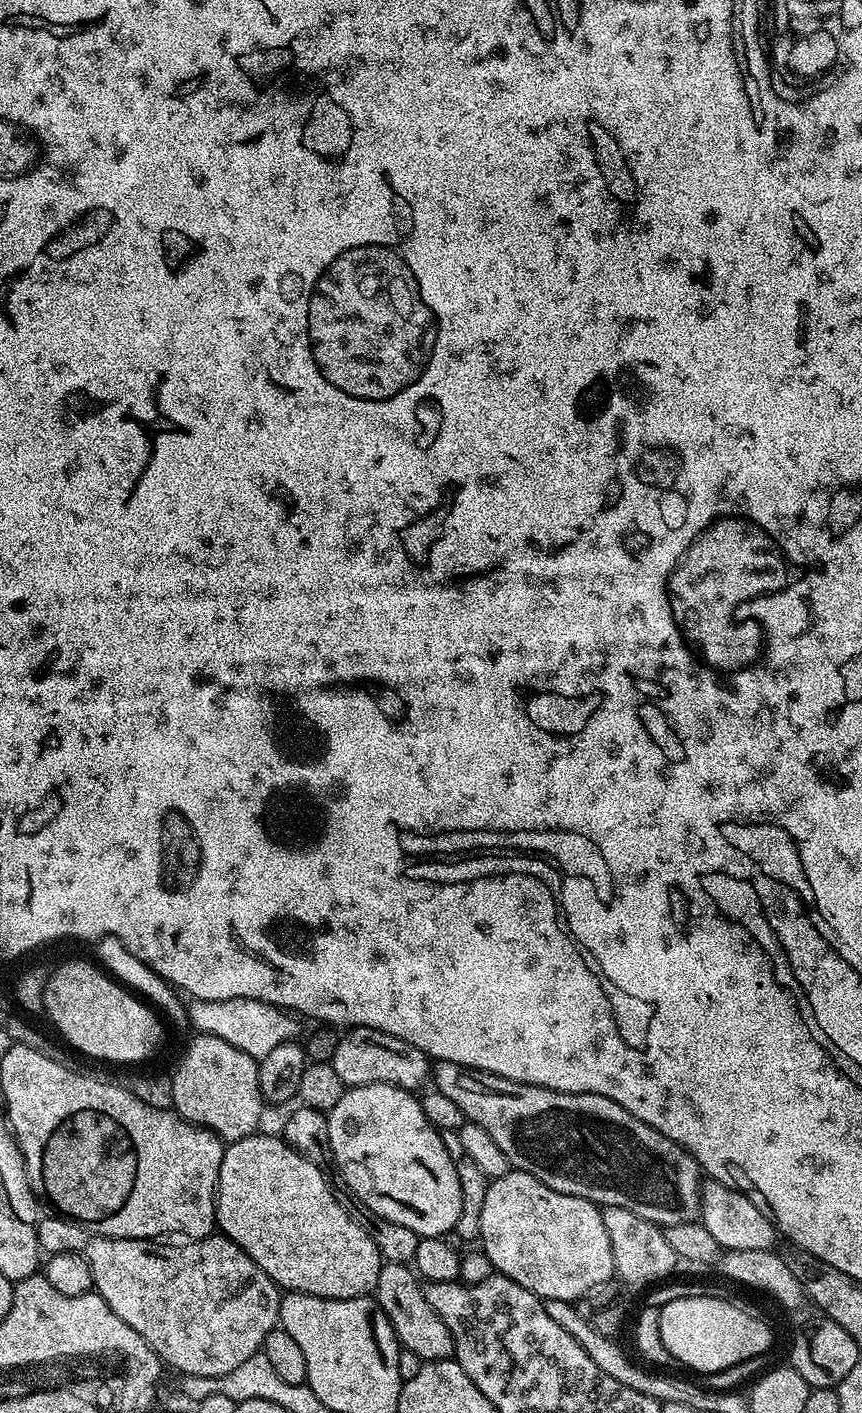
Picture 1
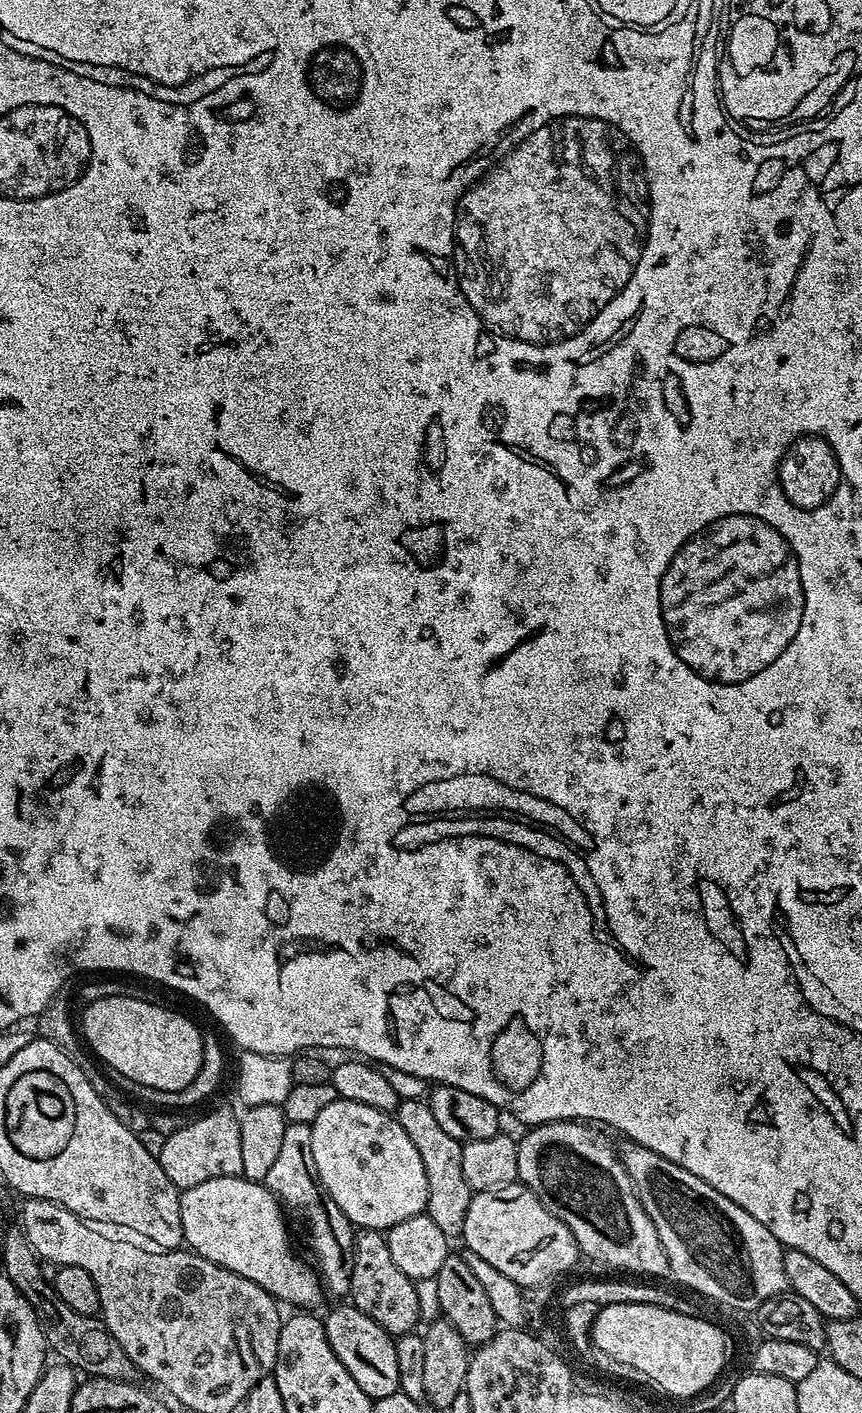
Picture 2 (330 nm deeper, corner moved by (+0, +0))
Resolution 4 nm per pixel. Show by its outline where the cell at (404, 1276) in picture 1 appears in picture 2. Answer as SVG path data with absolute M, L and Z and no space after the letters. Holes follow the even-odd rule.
M366 1228L356 1233L356 1245L354 1246L354 1274L350 1274L350 1290L348 1291L350 1302L366 1318L374 1318L382 1330L386 1330L391 1336L404 1336L413 1331L421 1323L418 1310L418 1292L416 1281L406 1278L398 1265L394 1263L390 1255L387 1235L383 1231Z

